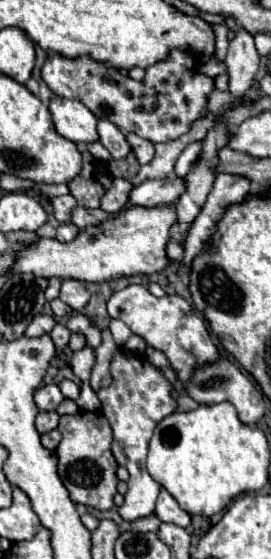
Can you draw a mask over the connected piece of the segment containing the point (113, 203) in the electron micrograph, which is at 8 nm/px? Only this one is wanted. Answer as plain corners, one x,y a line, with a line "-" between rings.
113,178
113,186
101,196
101,210
111,212
111,214
119,212
125,206
127,194
129,194
131,188
133,188
133,184
129,180

